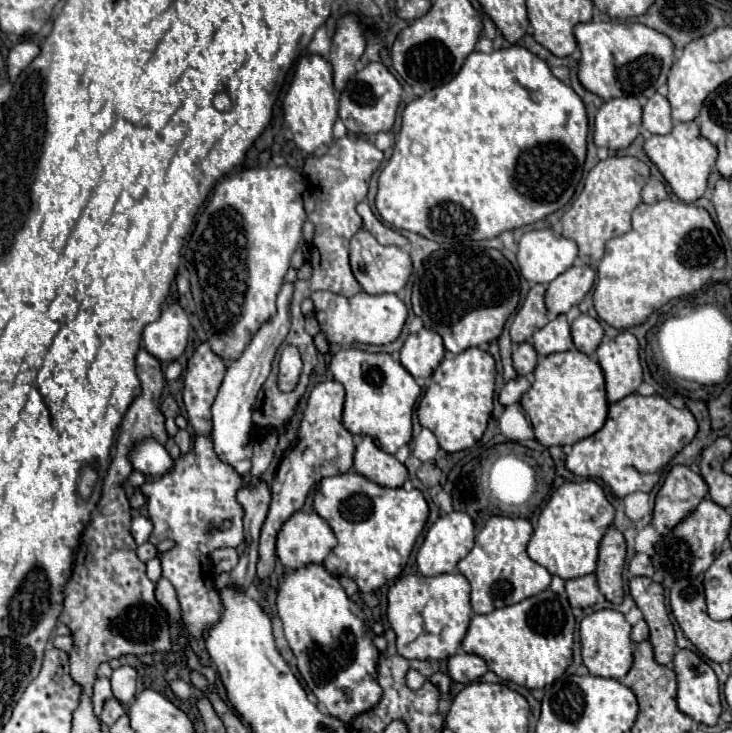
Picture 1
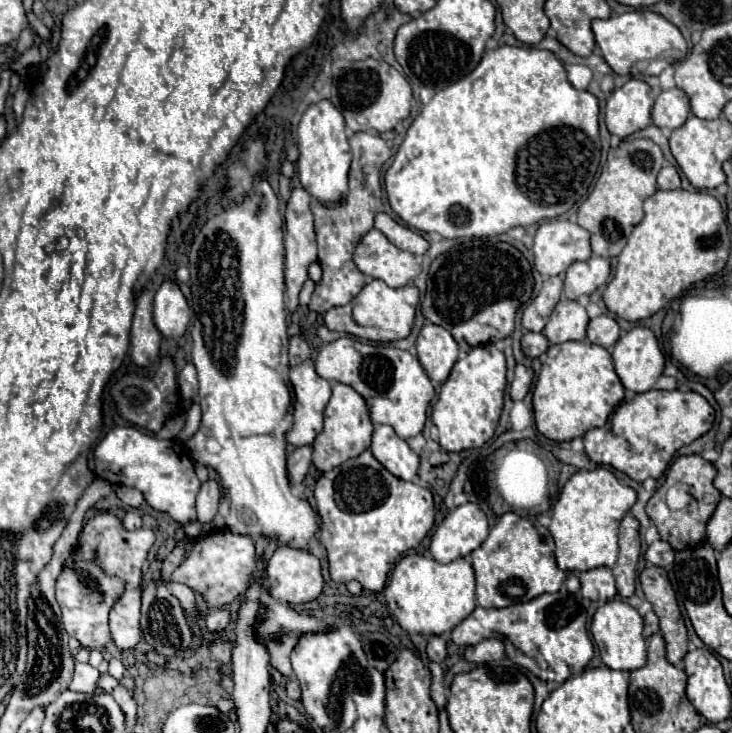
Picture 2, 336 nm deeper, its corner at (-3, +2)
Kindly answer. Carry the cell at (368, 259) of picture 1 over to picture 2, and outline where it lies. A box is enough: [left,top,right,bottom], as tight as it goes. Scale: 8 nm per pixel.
[353,229,421,287]

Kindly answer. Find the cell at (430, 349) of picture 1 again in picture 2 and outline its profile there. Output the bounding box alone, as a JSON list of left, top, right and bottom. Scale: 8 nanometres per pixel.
[417,323,457,383]

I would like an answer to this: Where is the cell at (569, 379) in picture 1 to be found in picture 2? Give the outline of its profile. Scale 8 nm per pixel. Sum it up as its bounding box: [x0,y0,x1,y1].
[532,341,623,441]

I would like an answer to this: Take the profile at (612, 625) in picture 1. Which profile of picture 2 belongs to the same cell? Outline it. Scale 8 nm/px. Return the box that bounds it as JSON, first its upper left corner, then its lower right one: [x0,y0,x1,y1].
[591,601,647,671]

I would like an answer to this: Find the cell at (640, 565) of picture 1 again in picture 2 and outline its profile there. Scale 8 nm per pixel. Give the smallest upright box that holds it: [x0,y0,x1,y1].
[645,541,673,567]

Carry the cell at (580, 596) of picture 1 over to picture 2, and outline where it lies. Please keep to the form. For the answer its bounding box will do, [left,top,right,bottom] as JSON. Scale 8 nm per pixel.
[579,567,617,601]

